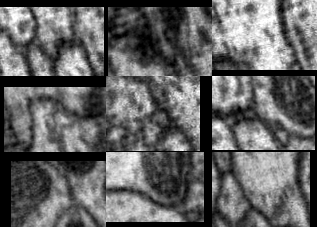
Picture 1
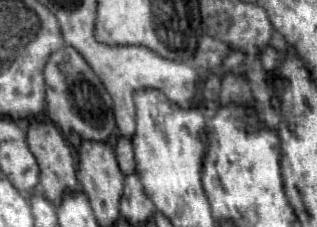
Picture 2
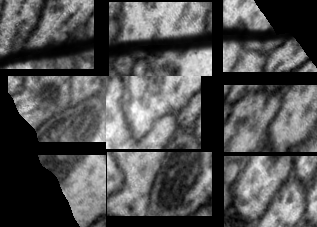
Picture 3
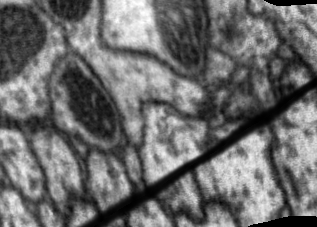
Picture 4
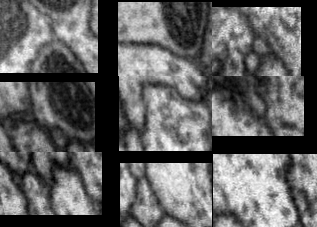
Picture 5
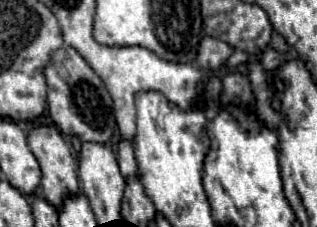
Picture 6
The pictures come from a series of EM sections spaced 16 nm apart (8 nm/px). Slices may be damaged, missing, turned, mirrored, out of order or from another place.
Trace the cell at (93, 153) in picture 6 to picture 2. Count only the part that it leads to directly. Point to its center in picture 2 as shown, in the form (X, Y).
(102, 181)

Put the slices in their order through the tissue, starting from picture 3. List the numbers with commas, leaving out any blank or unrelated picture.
3, 5, 4, 1, 2, 6

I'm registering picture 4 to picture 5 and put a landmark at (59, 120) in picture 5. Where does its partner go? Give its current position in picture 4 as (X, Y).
(78, 126)

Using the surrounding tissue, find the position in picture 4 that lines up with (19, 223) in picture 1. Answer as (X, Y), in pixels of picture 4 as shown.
(16, 72)

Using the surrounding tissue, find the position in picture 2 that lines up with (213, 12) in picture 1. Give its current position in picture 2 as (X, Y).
(214, 170)

